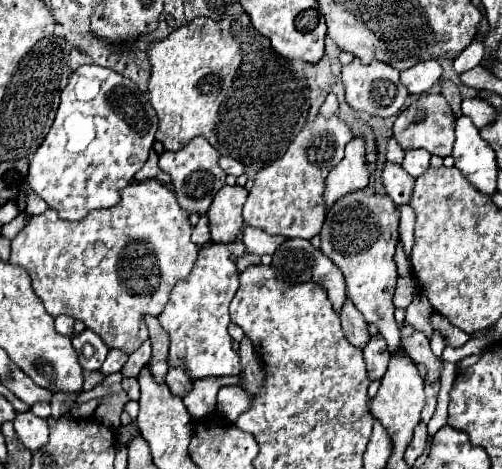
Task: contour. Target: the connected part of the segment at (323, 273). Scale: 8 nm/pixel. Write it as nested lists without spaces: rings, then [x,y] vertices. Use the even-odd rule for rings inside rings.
[[[293,238],[293,240],[285,240],[273,254],[273,264],[271,268],[275,268],[277,276],[287,282],[287,284],[303,284],[303,282],[317,282],[327,290],[327,296],[335,308],[335,312],[339,312],[343,300],[345,300],[345,280],[343,274],[339,272],[339,268],[335,264],[331,264],[331,260],[317,248],[311,246],[309,240],[301,240],[301,238]]]

